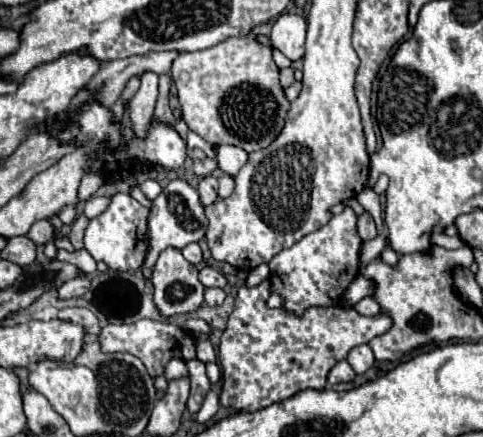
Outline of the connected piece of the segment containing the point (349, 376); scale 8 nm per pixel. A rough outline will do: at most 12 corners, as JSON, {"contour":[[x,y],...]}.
{"contour":[[341,360],[329,372],[327,382],[351,382],[355,378],[347,360]]}

